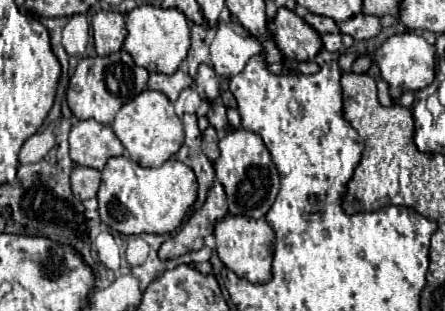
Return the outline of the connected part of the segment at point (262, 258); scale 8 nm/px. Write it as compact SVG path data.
M226 215L214 225L214 237L218 257L230 271L234 271L242 279L248 279L250 283L264 283L270 279L274 231L266 223L266 219L252 219L246 215Z

